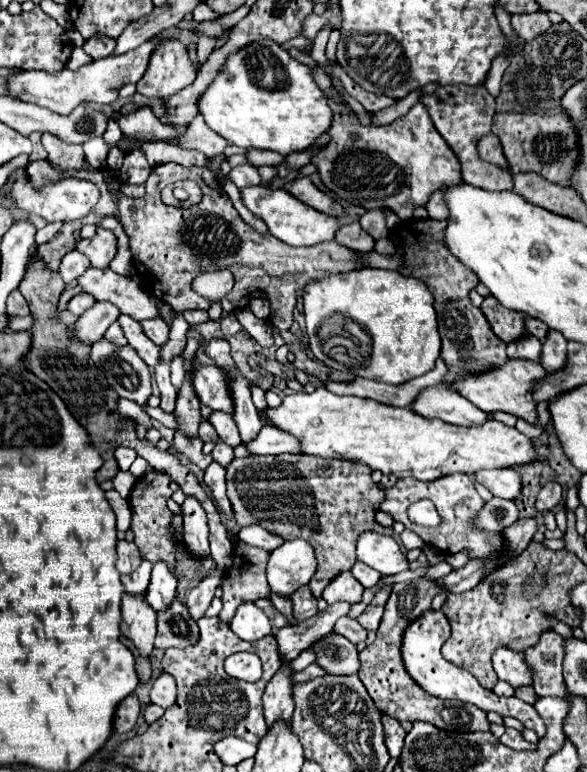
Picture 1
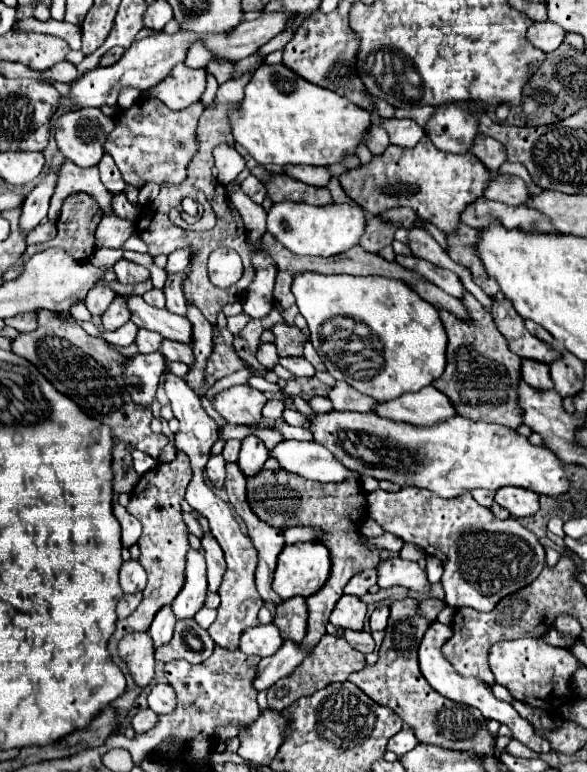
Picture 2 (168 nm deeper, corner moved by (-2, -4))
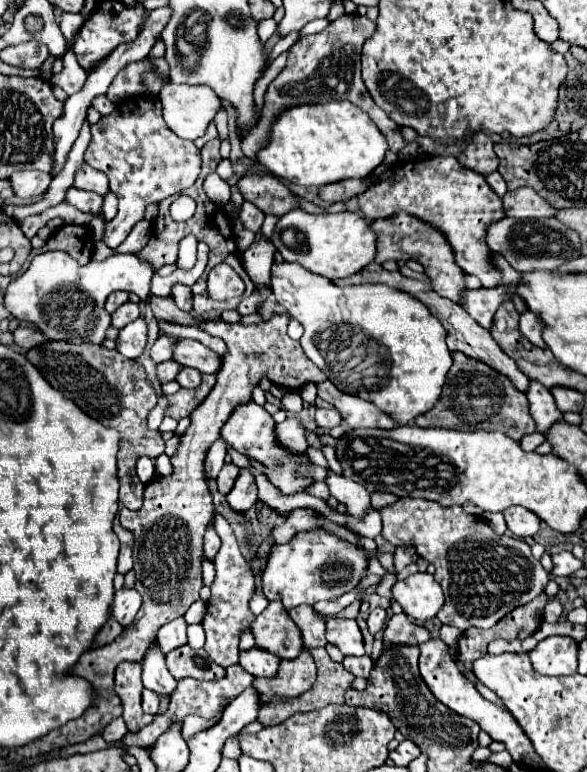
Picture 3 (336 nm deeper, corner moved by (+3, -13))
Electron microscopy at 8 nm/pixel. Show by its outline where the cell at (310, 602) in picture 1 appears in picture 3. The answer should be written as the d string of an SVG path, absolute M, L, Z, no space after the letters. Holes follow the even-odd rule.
M274 601L252 623L256 647L280 659L296 659L302 651L302 635L282 603Z

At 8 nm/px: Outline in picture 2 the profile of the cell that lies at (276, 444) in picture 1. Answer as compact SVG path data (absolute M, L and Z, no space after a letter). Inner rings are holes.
M283 440L269 454L281 464L281 468L309 480L339 482L351 476L351 472L343 468L327 448L315 442Z

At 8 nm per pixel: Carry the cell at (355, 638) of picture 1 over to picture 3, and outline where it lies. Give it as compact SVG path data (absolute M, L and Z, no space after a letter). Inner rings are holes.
M364 655L364 657L346 657L342 665L344 665L354 677L368 679L370 669L374 667L374 661L372 661L368 655Z

